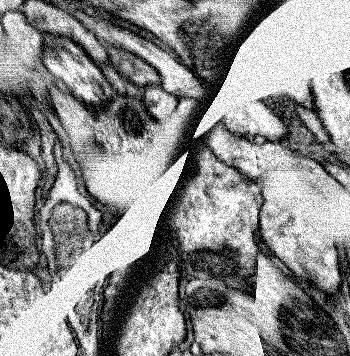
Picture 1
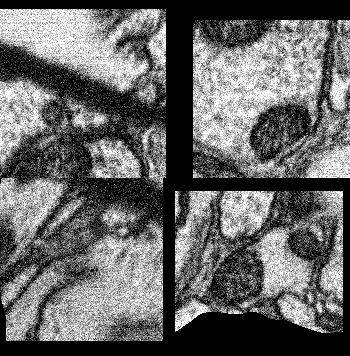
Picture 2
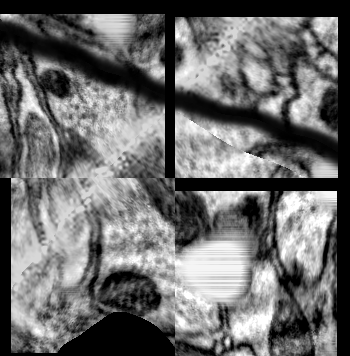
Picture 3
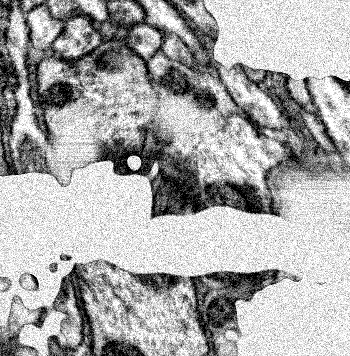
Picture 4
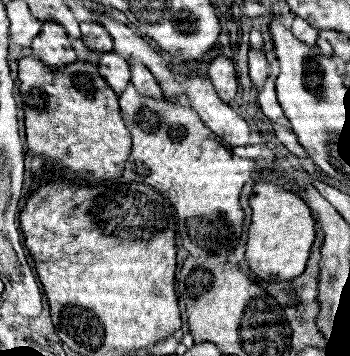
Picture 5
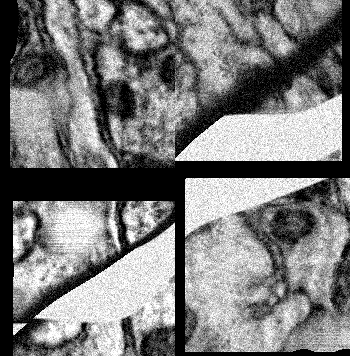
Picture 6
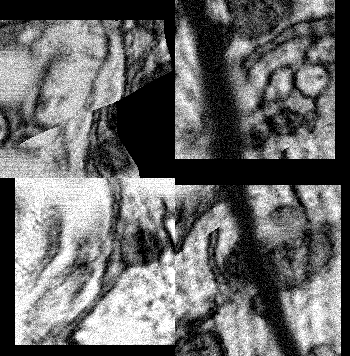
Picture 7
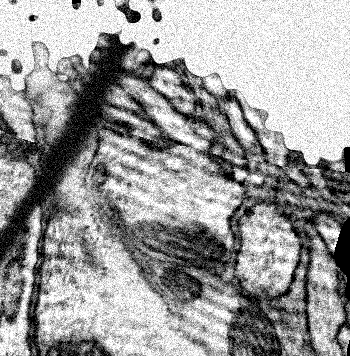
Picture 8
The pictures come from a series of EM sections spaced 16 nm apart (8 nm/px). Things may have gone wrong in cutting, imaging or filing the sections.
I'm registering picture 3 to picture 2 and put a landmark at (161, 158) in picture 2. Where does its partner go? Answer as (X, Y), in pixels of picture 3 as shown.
(44, 154)

